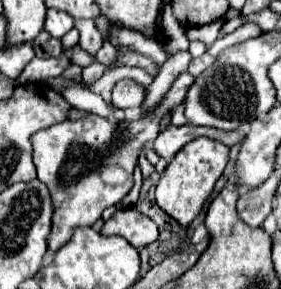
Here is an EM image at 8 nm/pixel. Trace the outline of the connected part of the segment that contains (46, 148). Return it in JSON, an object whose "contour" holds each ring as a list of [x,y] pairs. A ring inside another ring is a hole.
{"contour":[[[181,72],[173,80],[161,104],[155,110],[141,114],[137,120],[115,122],[109,118],[101,118],[97,114],[87,114],[85,118],[67,120],[67,122],[55,124],[51,128],[45,128],[33,134],[31,142],[35,150],[33,158],[37,166],[37,178],[49,188],[49,194],[53,198],[53,210],[55,210],[53,222],[51,222],[53,226],[51,226],[51,234],[47,242],[49,252],[55,252],[63,244],[67,244],[73,234],[73,228],[91,226],[107,206],[115,206],[117,202],[125,198],[125,194],[131,190],[131,184],[133,184],[133,168],[129,168],[129,176],[121,182],[117,178],[115,180],[105,178],[103,174],[105,158],[111,158],[111,150],[117,150],[117,152],[139,150],[143,148],[145,142],[153,140],[159,134],[161,118],[185,100],[185,94],[189,86],[193,84],[193,80],[195,78],[191,74]],[[91,150],[93,150],[95,164],[91,160]]]}

